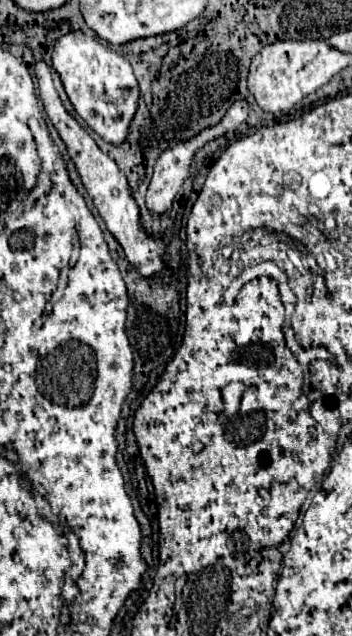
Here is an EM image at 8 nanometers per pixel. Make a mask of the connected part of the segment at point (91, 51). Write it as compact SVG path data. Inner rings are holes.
M72 31L56 41L54 53L52 53L52 65L58 71L64 87L74 89L74 85L78 85L80 81L84 83L84 79L98 81L98 83L84 85L82 91L80 89L70 91L68 99L74 105L76 113L84 119L84 123L92 131L96 131L104 141L108 141L112 145L124 143L126 135L130 133L130 123L138 111L138 99L140 99L138 81L134 77L130 63L120 53L106 49L98 39L84 35L80 31ZM88 87L92 87L92 89L88 89Z

